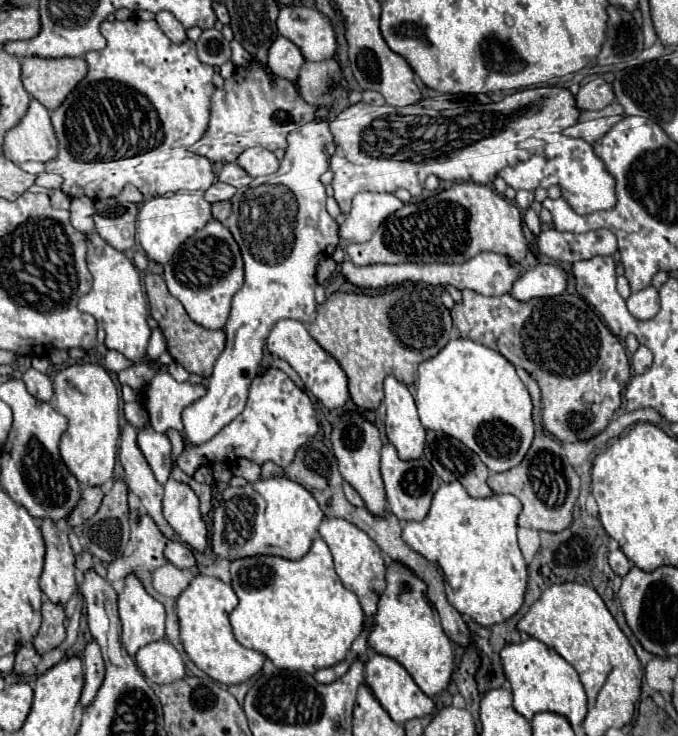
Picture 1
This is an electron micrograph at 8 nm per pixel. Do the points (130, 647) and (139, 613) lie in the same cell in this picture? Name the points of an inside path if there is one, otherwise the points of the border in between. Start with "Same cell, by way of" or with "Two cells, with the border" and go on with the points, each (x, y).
Same cell, by way of (137, 630)

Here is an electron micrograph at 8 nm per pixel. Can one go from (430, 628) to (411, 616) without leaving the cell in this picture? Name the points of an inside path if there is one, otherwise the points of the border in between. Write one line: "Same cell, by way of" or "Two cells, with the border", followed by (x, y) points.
Same cell, by way of (420, 625)

